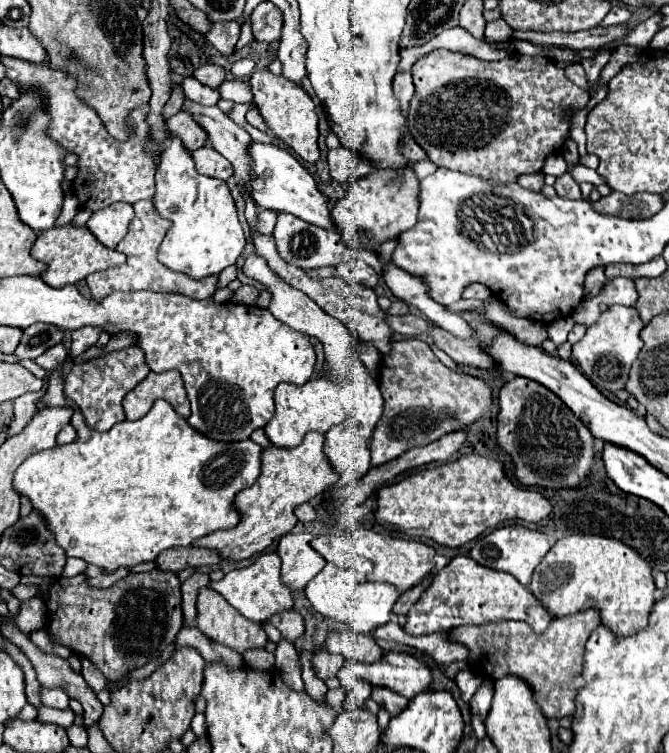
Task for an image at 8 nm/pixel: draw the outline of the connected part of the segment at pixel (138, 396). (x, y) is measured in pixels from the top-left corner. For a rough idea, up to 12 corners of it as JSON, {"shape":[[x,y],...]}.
{"shape":[[178,371],[150,373],[124,397],[126,419],[148,413],[156,399],[190,417]]}

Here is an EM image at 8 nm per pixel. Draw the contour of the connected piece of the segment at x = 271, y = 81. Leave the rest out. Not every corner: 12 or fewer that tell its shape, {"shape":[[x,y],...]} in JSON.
{"shape":[[256,69],[254,103],[278,139],[316,163],[318,115],[308,91]]}

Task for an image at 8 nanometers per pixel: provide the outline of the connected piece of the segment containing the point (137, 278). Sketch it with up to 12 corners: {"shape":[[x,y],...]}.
{"shape":[[134,203],[118,243],[126,265],[88,275],[92,299],[142,289],[212,297],[218,275],[192,279],[158,261],[170,221]]}

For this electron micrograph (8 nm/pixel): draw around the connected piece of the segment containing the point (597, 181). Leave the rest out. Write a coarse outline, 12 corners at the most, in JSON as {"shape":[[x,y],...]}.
{"shape":[[582,163],[570,169],[576,183],[606,185],[594,169],[584,167]]}

